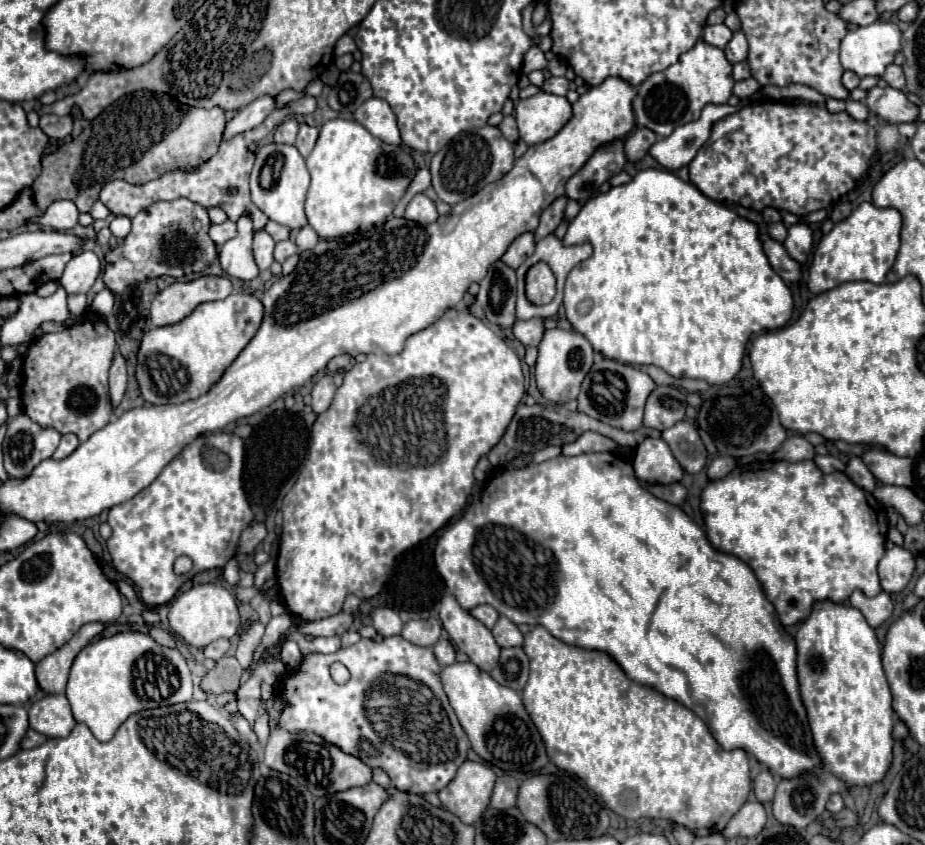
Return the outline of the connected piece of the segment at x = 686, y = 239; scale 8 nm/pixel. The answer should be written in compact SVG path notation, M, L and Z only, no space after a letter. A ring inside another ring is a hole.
M655 168L641 170L631 178L629 184L613 186L609 192L587 200L585 206L581 208L581 212L569 224L567 234L563 238L563 244L585 244L585 242L589 242L593 246L593 256L589 260L577 264L569 272L567 294L565 294L563 306L565 306L565 314L567 314L567 320L571 322L573 330L583 334L591 342L591 346L607 358L619 360L623 364L633 364L633 366L653 364L653 366L663 368L673 378L695 378L695 380L705 380L709 384L725 384L729 380L733 380L737 376L737 372L741 370L745 346L753 334L759 334L763 330L783 328L791 320L793 296L791 296L787 284L773 272L773 268L763 252L763 246L759 240L759 226L737 216L731 208L707 198L691 182L683 182L667 170L655 170ZM585 300L591 302L591 308L585 314L581 314L581 312L577 312L577 308Z

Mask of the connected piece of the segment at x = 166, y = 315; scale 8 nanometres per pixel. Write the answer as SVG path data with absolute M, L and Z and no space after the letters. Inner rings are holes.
M203 276L193 282L175 282L159 292L151 304L151 322L155 328L177 324L203 302L227 298L233 292L231 280L221 276Z

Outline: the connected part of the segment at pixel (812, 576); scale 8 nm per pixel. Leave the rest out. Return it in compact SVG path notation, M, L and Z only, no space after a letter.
M811 460L747 464L705 486L701 492L701 512L713 548L733 554L753 568L783 626L803 622L809 616L811 604L817 600L845 602L855 590L861 590L865 596L881 592L877 562L885 552L885 536L889 530L887 510L871 492L859 488L843 472L823 474Z

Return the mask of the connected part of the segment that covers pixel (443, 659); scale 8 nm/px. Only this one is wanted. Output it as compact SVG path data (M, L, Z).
M441 638L435 646L433 646L433 652L435 652L435 658L441 666L449 666L449 664L455 664L455 648L453 644L447 640L447 638Z

